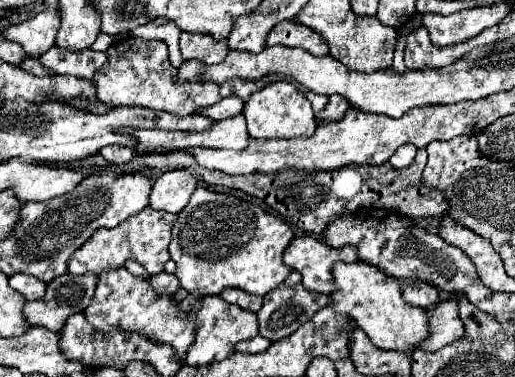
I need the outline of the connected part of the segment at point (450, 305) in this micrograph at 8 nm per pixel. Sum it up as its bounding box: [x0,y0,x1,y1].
[417,300,465,352]

